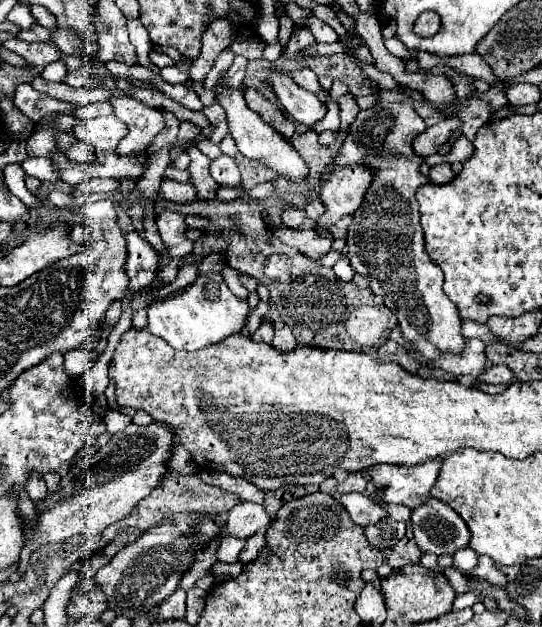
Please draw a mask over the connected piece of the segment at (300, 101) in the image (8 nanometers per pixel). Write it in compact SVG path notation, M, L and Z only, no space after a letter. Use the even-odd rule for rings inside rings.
M275 70L271 74L271 82L273 82L273 92L277 94L279 102L293 120L313 126L315 122L323 120L323 116L327 114L327 106L321 104L321 100L313 92L299 88L289 78L287 72Z

